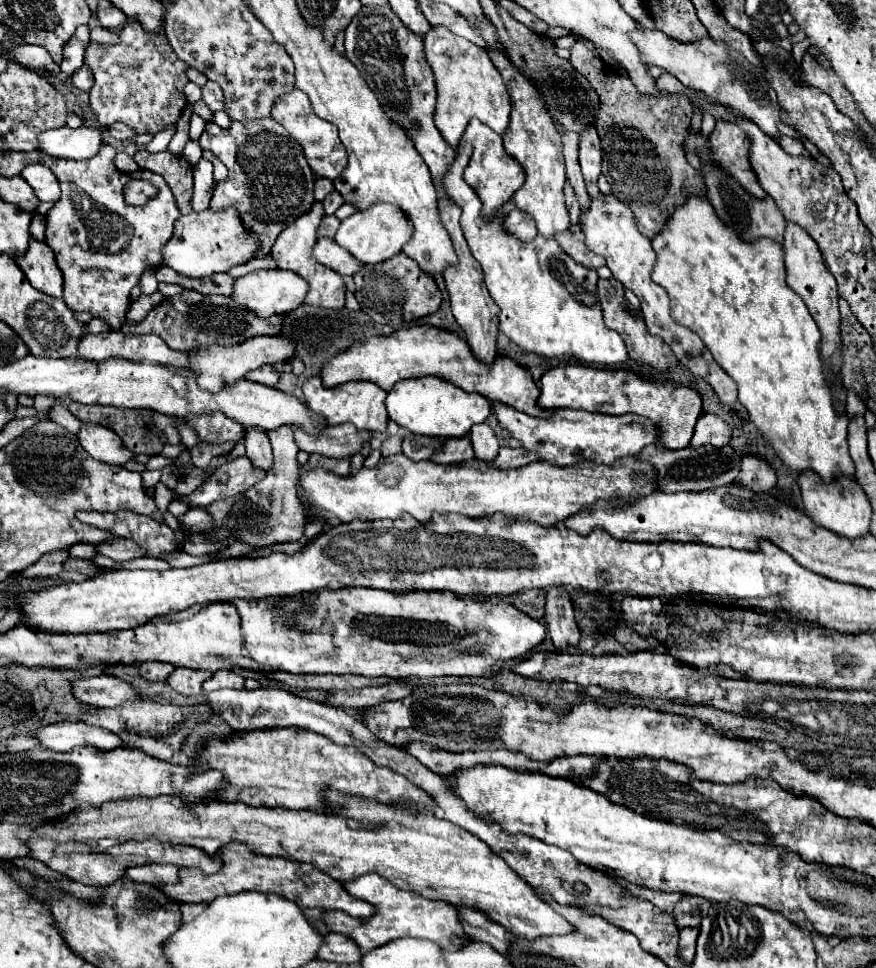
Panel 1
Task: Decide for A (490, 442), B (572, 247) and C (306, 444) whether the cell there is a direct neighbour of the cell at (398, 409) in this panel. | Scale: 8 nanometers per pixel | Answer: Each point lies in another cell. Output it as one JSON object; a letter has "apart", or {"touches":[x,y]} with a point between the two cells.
{"A":{"touches":[475,424]},"B":"apart","C":"apart"}

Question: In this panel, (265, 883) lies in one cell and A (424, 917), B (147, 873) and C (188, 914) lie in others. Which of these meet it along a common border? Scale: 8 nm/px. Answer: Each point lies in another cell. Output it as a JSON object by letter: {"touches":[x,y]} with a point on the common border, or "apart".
{"A":{"touches":[355,898]},"B":{"touches":[173,883]},"C":{"touches":[194,902]}}

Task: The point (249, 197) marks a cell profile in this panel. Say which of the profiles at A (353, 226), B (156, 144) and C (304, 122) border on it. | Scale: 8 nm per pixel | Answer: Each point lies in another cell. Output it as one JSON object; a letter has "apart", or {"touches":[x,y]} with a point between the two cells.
{"A":"apart","B":"apart","C":{"touches":[297,142]}}

